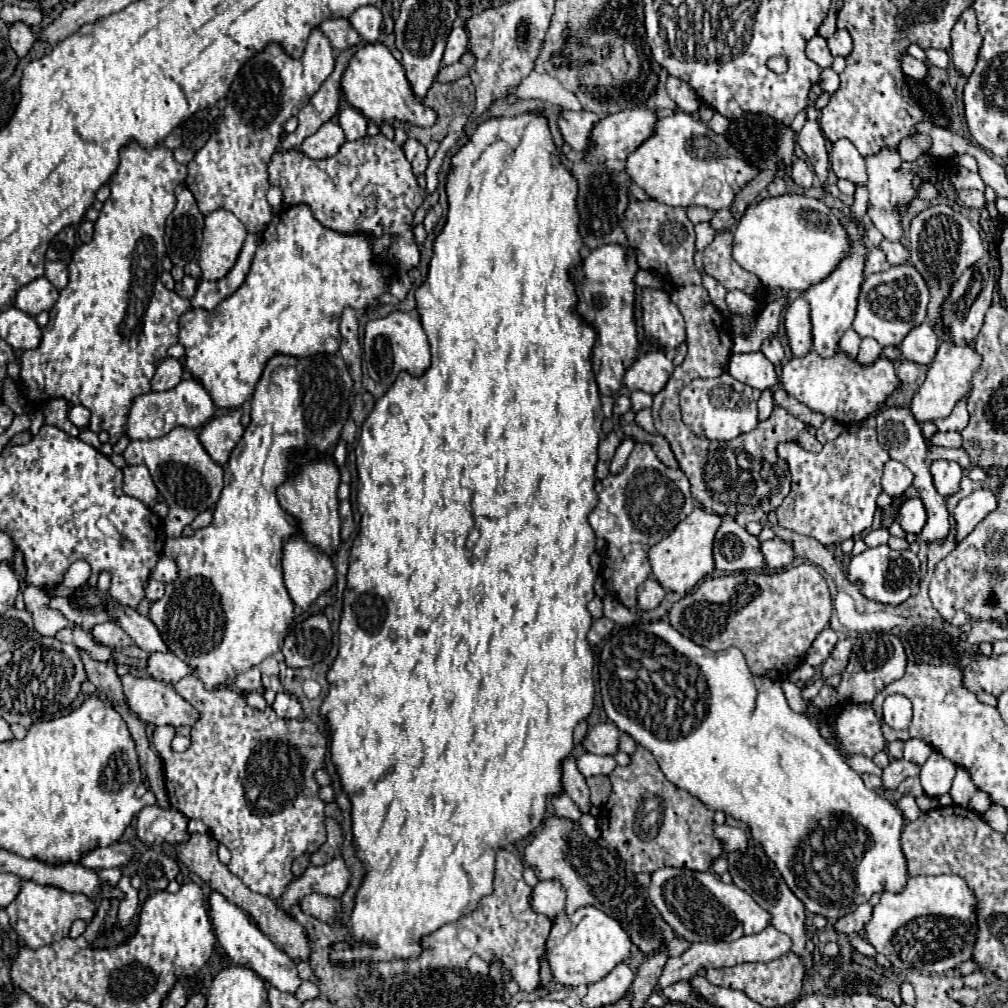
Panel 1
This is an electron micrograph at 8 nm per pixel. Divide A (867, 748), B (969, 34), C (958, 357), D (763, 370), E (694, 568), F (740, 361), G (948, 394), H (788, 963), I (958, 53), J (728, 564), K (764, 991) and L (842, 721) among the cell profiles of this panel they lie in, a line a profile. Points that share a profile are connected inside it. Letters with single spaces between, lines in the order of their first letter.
A L
B I
C G
D F
E
H K
J

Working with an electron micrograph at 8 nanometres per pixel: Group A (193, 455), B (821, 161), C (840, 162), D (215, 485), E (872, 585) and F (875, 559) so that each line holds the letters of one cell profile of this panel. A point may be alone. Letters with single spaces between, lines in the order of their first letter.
A D
B
C
E F

